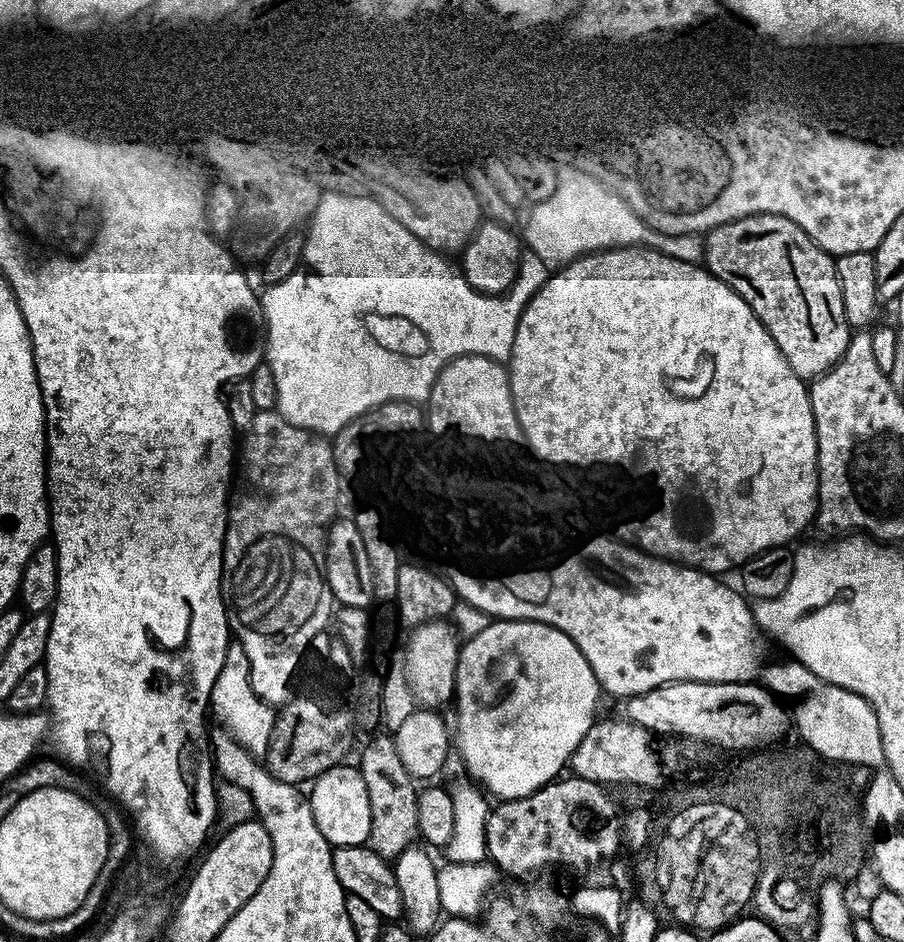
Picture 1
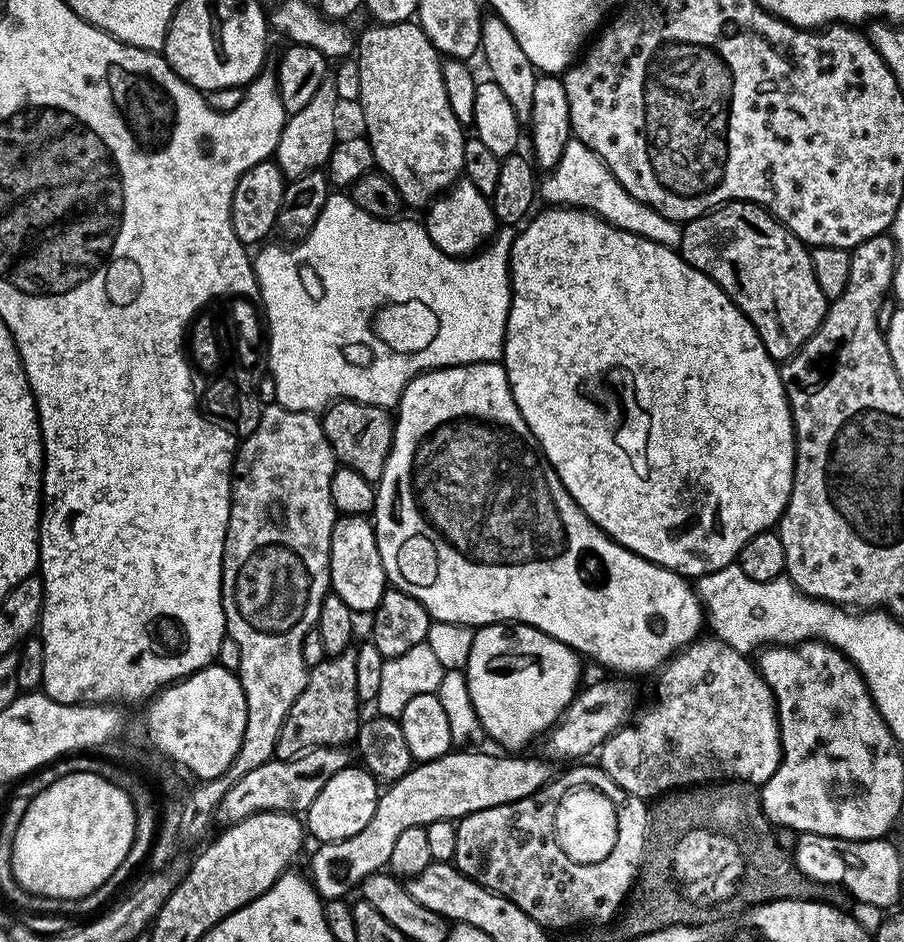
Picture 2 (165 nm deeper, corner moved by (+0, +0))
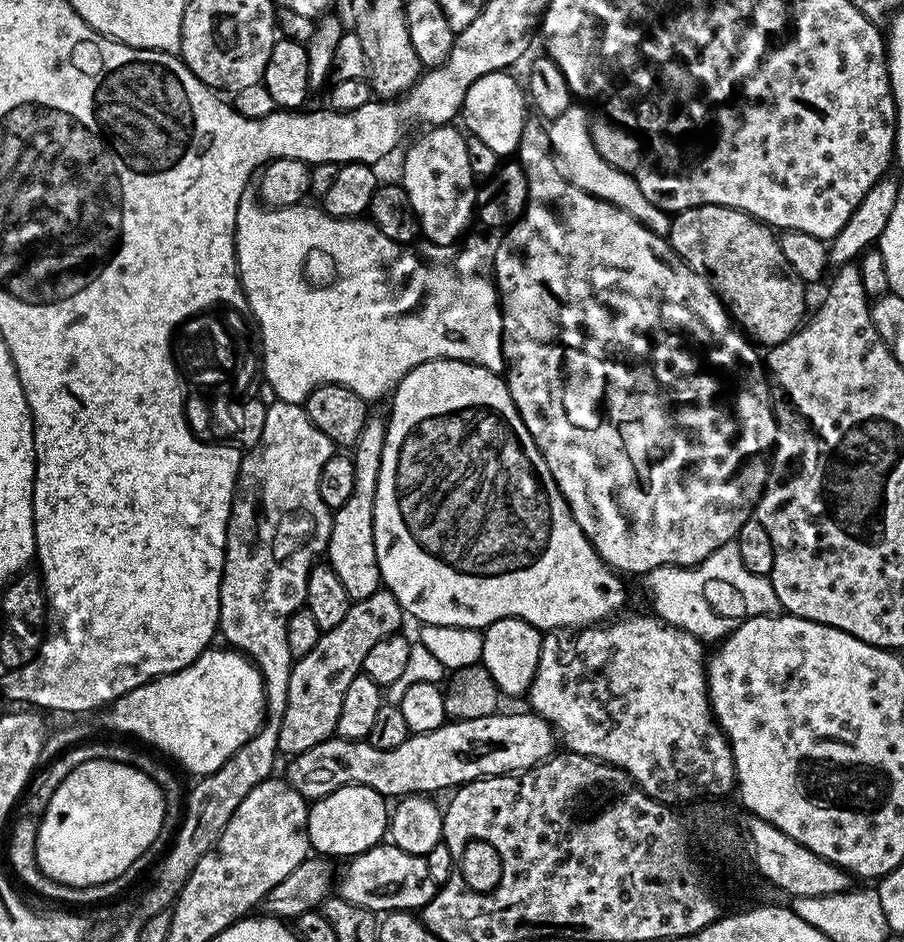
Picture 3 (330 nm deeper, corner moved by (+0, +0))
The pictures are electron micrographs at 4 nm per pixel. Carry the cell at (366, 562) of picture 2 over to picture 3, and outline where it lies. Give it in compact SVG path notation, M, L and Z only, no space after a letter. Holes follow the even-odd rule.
M369 415L362 434L358 434L350 455L354 462L354 494L350 494L346 506L332 513L332 529L328 539L326 562L338 574L346 594L351 600L370 598L370 594L381 591L382 581L378 554L374 546L374 498L378 490L378 470L382 470L382 450L388 429L385 417Z

